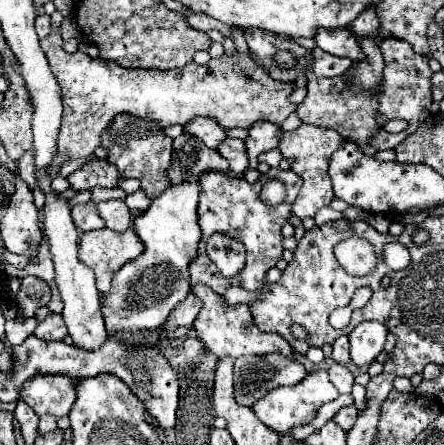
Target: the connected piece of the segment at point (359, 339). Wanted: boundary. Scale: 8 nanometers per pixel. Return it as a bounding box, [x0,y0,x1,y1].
[349,320,387,366]

